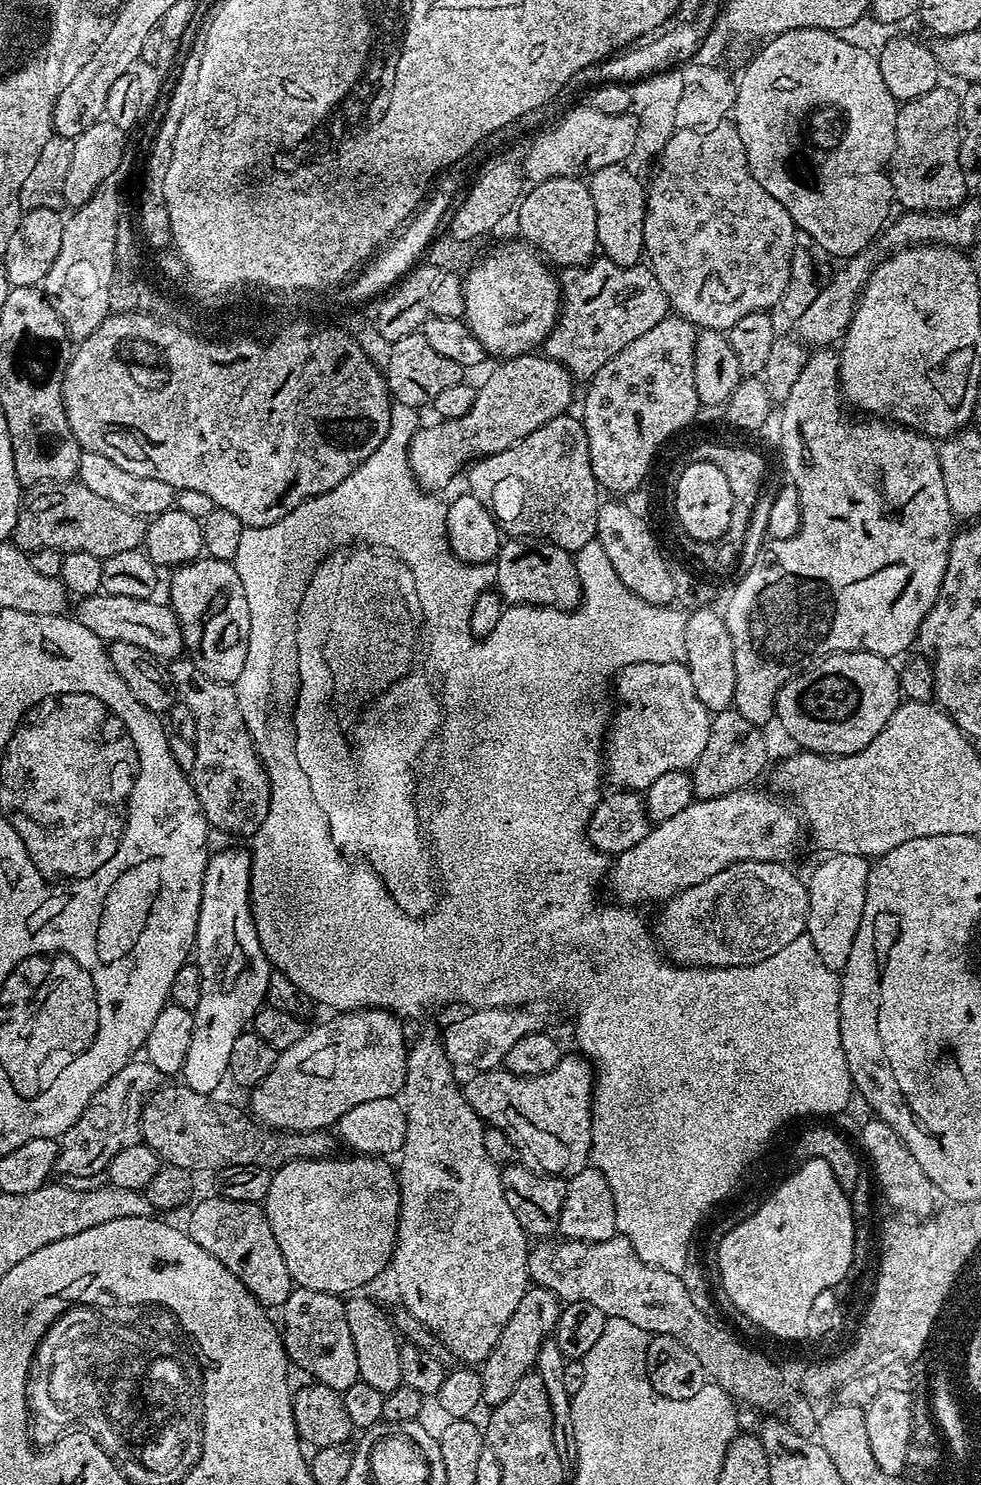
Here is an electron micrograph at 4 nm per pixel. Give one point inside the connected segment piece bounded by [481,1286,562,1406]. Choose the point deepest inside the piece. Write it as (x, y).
(534, 1319)

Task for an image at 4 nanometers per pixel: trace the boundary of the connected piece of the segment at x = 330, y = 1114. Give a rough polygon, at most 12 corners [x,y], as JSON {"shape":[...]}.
{"shape":[[333,1015],[251,1089],[267,1127],[324,1130],[404,1087],[401,1017]]}

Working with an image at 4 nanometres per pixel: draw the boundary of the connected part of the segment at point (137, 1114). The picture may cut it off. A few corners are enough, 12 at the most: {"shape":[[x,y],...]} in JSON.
{"shape":[[128,1061],[59,1137],[56,1172],[96,1176],[141,1143],[162,1077]]}

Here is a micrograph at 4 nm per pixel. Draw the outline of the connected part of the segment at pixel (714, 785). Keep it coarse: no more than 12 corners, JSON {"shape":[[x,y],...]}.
{"shape":[[735,708],[711,717],[692,791],[749,787],[768,760],[763,729]]}

